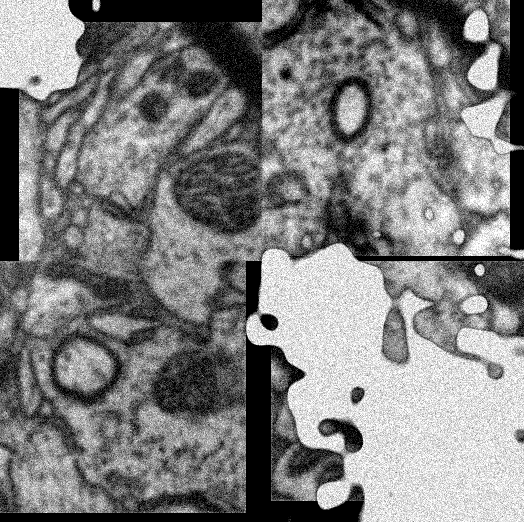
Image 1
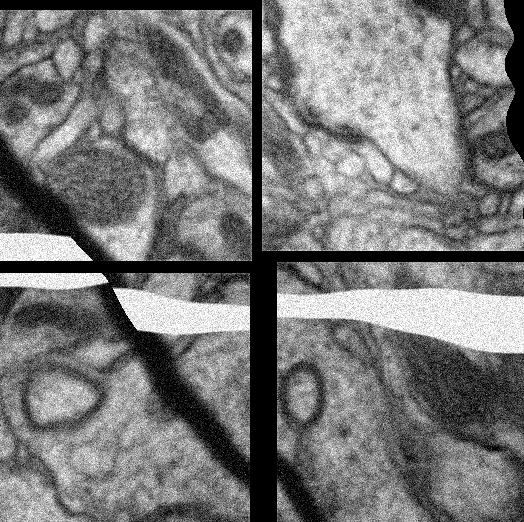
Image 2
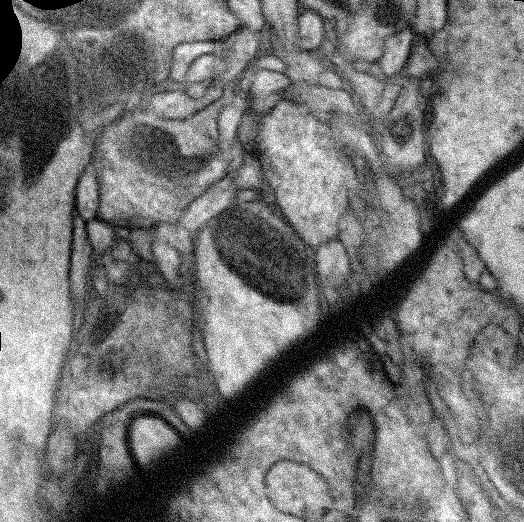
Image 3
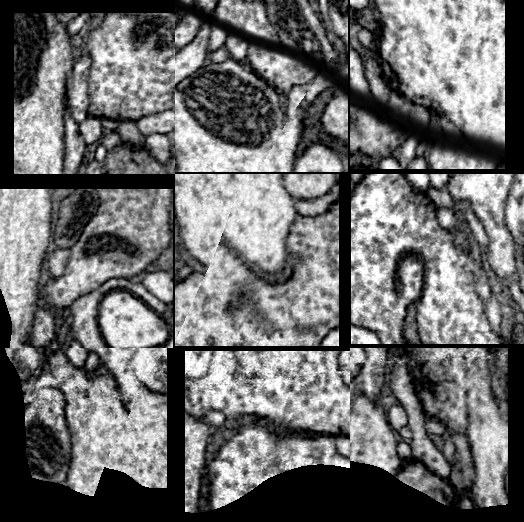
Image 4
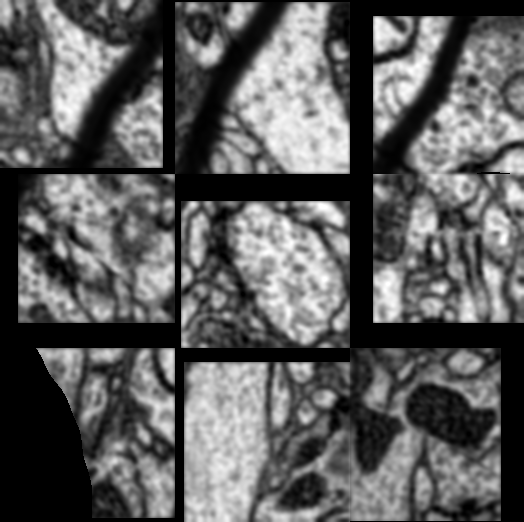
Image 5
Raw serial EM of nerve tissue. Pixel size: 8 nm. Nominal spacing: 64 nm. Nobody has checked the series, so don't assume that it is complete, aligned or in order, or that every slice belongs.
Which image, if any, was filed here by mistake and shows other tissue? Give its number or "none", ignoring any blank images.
none

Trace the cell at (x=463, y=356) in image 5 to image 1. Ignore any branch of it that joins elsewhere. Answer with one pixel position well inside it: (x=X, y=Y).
(x=133, y=72)

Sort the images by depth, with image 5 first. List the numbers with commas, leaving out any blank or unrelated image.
5, 3, 4, 2, 1

